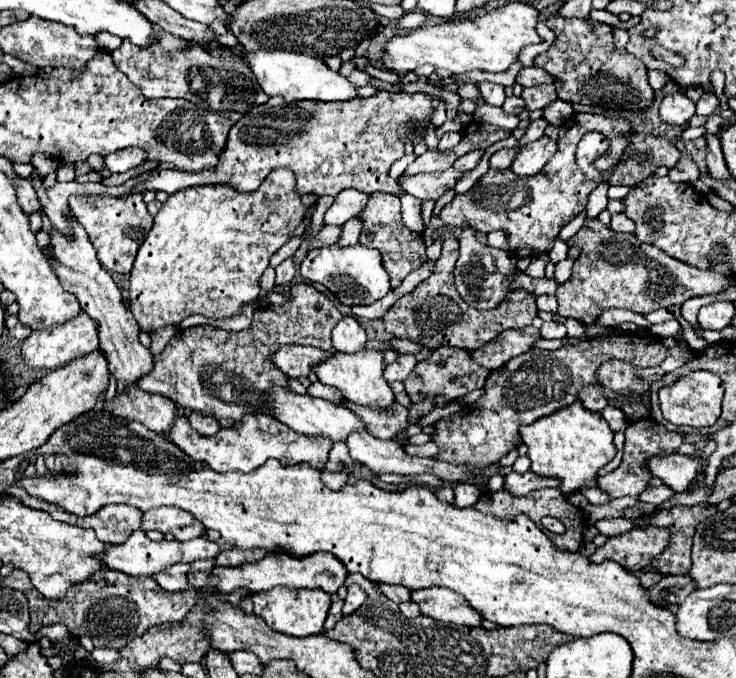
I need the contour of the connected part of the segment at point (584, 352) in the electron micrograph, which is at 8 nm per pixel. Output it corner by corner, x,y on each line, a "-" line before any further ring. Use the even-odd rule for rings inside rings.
604,334
576,344
562,346
558,350
530,350
516,360
504,364
504,372
490,372
486,380
486,396
478,398
472,406
464,406
462,412
440,418
434,424
432,442
438,446
436,460
450,464
466,464
484,468
498,462
504,454
520,444
518,426
532,424
534,420
552,414
578,398
578,388
596,382
596,370
602,362
616,358
634,366
658,366
666,358
666,346
658,344
654,336
638,334

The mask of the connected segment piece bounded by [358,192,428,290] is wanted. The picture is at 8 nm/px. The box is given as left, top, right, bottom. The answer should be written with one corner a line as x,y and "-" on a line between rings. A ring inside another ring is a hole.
374,192
368,198
368,204
364,206
364,210
358,214
358,218
362,220
362,232
360,232
360,244
368,246
368,248
376,248
382,254
382,262
384,268
390,274
390,284
392,290
400,286
400,282
418,266
422,266
428,258
426,258
426,244
422,240
420,234
412,234
402,218
400,218
400,200
394,194
384,194
384,192

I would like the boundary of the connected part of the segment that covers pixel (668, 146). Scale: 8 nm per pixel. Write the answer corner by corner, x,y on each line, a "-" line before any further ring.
632,132
626,140
628,146
618,160
616,170
606,180
610,186
634,186
658,166
672,168
680,158
678,148
666,138

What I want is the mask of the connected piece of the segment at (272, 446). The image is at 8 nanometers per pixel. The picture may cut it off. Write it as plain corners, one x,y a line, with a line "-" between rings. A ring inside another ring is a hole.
176,414
170,430
166,432
166,438
174,442
192,460
206,462
214,472
228,472
228,470
252,472
270,458
276,458
282,464
304,464
306,462
312,468
320,470
328,462
333,446
333,442
324,436
318,436
318,438
302,436
298,432
292,432
286,424
280,424
278,420
272,420
270,416
260,416
260,414
246,414
242,422
230,428
220,428
214,436
198,434
190,426
186,416

